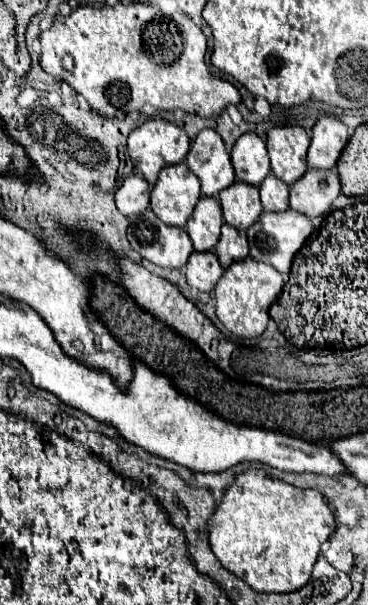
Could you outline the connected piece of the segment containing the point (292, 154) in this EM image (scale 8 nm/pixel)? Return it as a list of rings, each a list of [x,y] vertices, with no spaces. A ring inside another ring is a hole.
[[[301,126],[273,128],[267,134],[267,152],[271,158],[271,170],[277,178],[289,186],[297,182],[307,170],[309,134]]]

